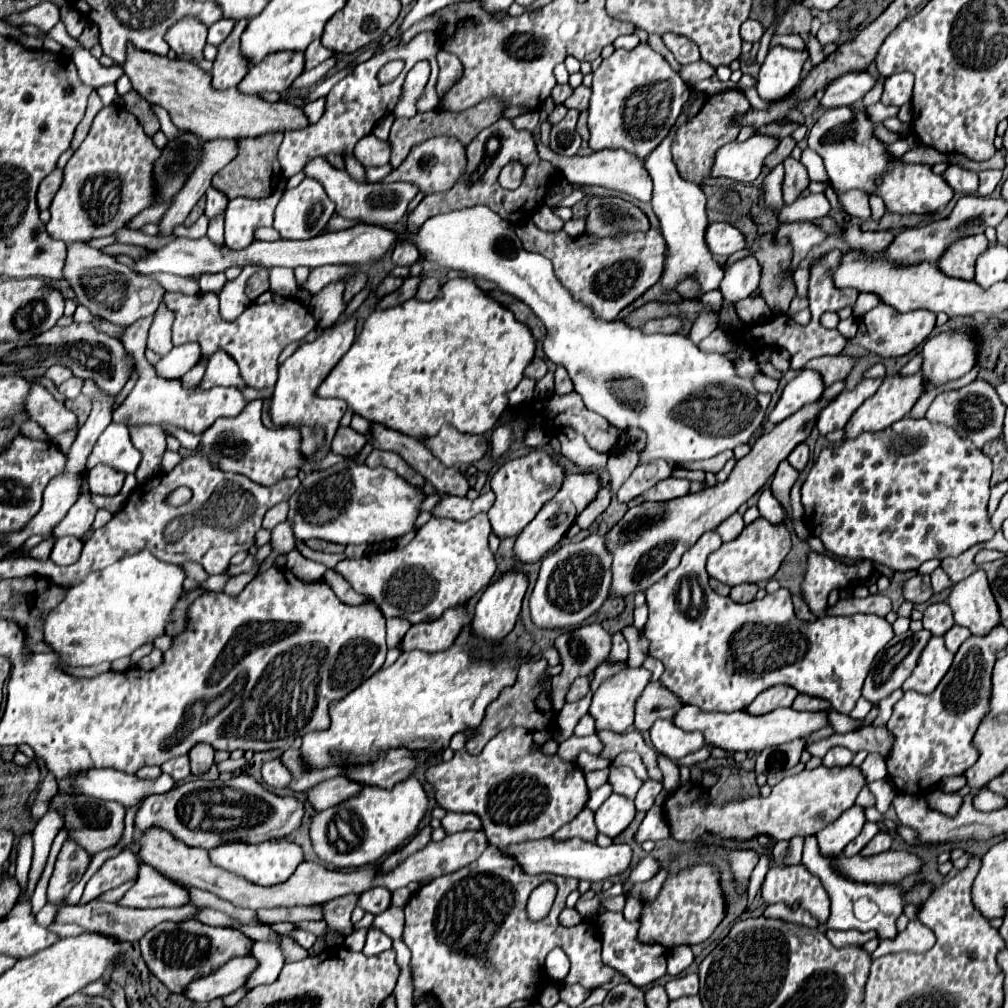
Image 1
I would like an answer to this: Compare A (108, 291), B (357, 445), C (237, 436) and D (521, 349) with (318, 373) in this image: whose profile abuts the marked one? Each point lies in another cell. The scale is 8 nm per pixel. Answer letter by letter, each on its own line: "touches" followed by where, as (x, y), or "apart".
A: apart
B: touches (334, 435)
C: touches (290, 425)
D: touches (328, 374)

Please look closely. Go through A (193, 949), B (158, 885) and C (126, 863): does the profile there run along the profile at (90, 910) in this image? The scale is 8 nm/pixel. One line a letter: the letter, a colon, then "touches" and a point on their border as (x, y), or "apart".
A: touches (165, 921)
B: touches (151, 908)
C: touches (87, 902)

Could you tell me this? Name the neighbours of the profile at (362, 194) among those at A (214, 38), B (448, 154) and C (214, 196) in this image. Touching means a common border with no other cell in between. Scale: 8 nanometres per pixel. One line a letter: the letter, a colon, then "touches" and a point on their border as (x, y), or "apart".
A: apart
B: touches (402, 182)
C: apart

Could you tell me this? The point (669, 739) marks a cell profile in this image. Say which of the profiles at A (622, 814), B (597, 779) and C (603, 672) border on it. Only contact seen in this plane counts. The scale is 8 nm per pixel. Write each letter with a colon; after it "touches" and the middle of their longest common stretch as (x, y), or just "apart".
A: apart
B: apart
C: apart

